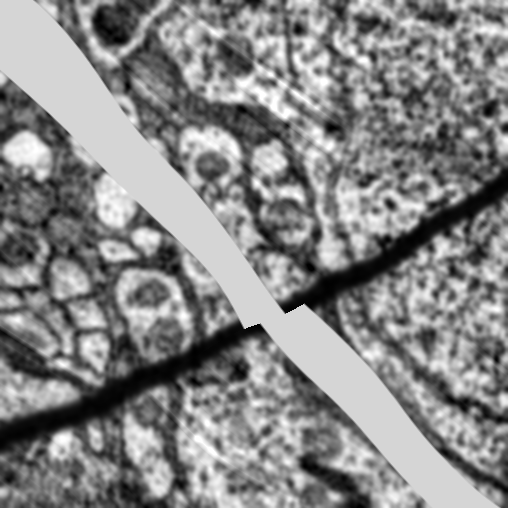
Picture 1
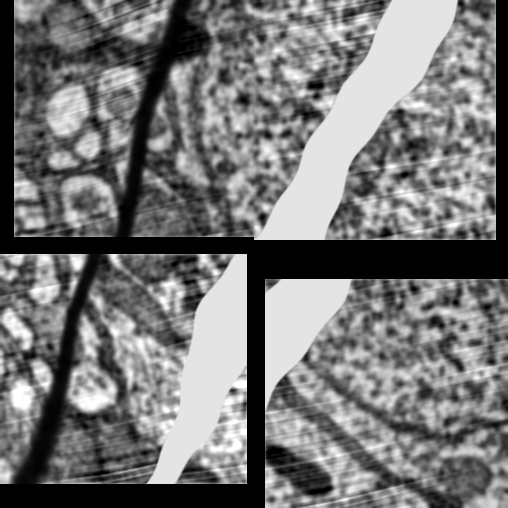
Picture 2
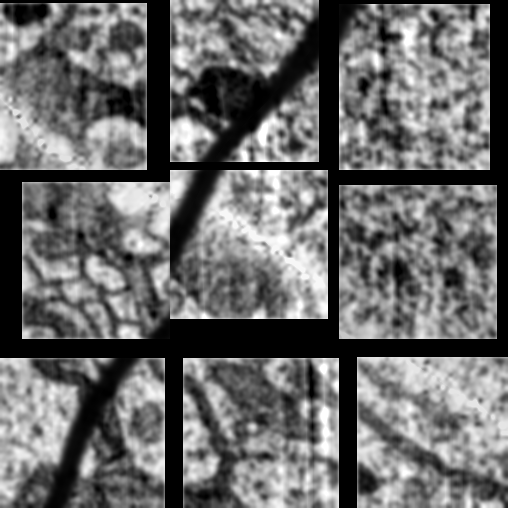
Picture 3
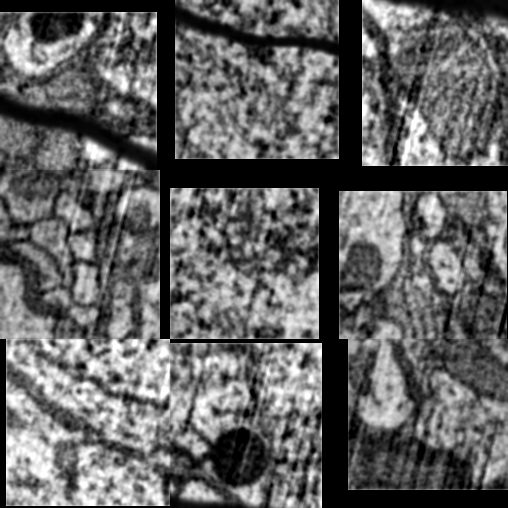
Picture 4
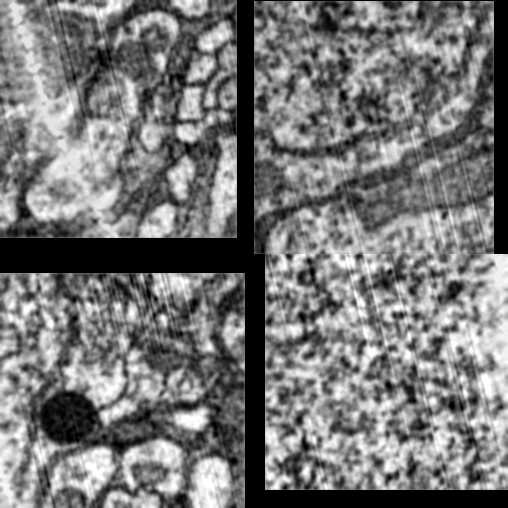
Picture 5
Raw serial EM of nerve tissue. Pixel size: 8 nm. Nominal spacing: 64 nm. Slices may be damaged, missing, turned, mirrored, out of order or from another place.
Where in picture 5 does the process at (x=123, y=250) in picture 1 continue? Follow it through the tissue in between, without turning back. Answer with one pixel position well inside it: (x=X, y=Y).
(x=190, y=2)

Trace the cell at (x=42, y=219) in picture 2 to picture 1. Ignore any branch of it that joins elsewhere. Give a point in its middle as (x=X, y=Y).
(x=87, y=313)

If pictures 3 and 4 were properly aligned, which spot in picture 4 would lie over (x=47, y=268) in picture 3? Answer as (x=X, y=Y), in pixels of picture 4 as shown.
(x=12, y=210)

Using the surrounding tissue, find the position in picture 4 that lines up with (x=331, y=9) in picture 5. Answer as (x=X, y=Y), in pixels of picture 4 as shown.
(x=312, y=75)

